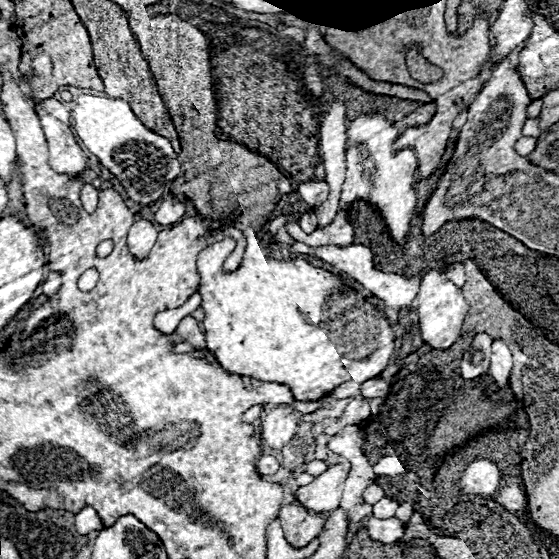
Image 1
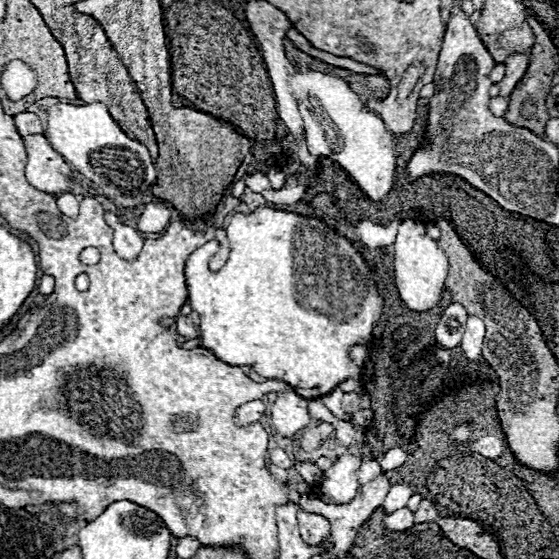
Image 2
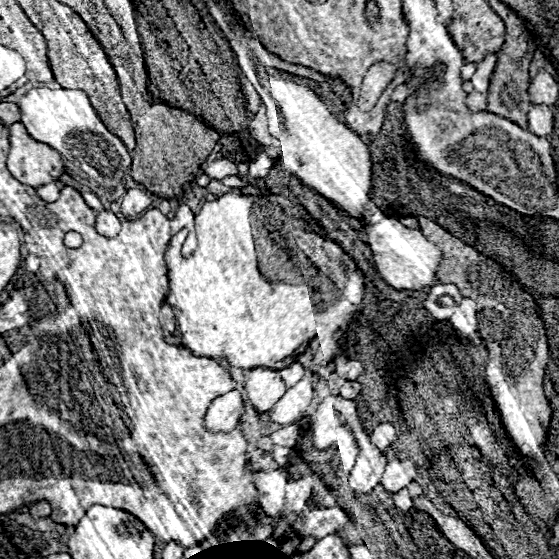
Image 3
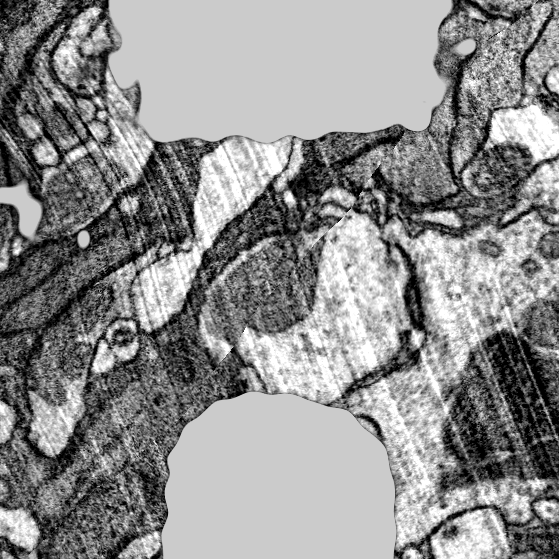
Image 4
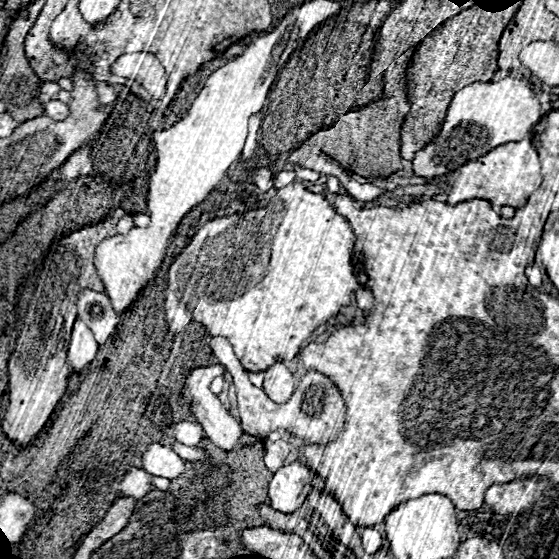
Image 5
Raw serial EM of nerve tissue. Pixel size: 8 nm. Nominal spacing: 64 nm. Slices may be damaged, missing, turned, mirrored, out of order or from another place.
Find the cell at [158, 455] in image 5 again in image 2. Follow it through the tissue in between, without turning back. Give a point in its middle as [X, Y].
[396, 499]

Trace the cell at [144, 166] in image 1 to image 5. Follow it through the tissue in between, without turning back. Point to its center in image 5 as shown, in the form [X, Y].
[486, 115]

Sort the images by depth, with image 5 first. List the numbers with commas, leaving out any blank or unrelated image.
5, 4, 3, 2, 1

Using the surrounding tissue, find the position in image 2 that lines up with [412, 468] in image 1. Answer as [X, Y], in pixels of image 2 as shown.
[397, 435]

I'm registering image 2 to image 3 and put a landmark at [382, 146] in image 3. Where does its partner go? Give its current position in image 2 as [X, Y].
[412, 139]

